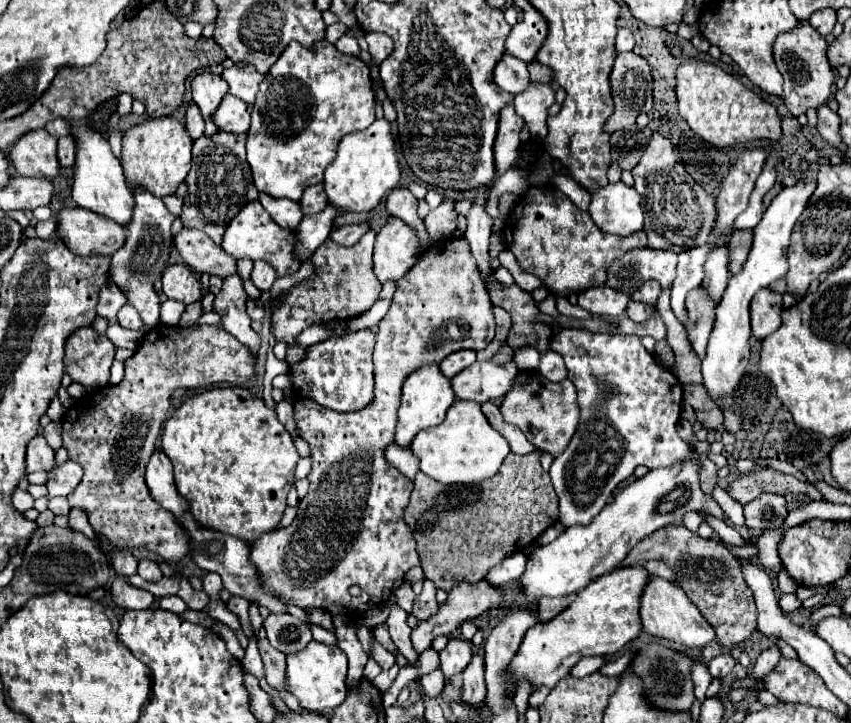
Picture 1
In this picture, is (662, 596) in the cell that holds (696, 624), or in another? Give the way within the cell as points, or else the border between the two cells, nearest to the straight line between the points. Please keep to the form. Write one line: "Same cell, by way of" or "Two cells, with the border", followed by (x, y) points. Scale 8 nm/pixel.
Same cell, by way of (689, 631)

